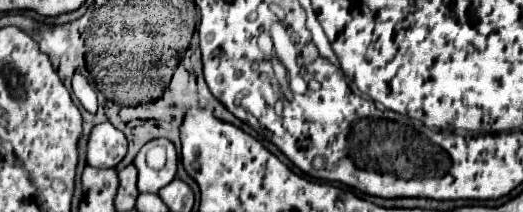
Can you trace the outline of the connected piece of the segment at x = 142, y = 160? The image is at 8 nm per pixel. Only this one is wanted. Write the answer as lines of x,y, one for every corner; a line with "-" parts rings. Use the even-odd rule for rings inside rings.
166,138
154,140
154,142
146,144
138,152
138,156
134,160
134,166
138,168
138,190
140,192
158,192
160,188
164,188
166,184
170,184
176,178
176,172
178,172
178,152
176,152
176,146
170,140
166,140
-
152,146
164,146
168,150
168,162
166,162
166,166
162,170
152,170
146,164
146,152

